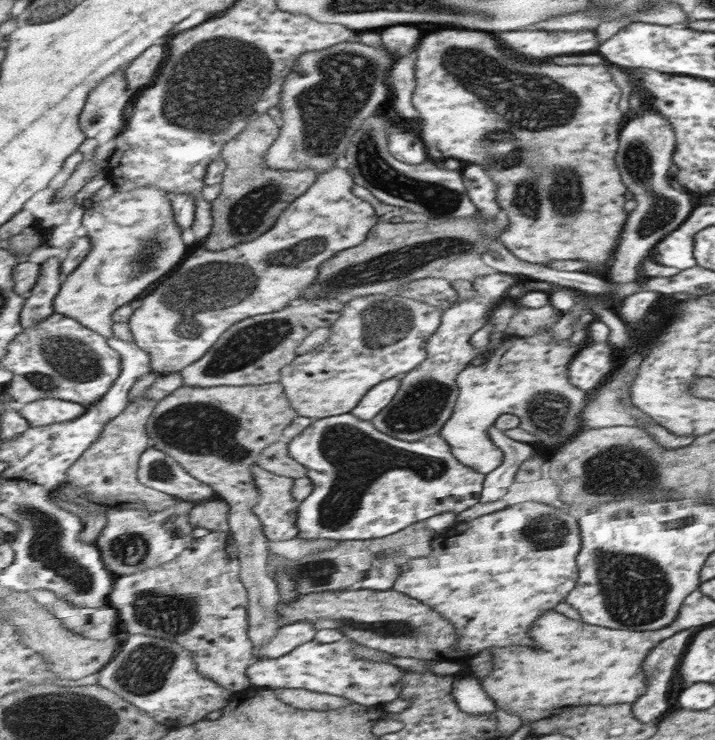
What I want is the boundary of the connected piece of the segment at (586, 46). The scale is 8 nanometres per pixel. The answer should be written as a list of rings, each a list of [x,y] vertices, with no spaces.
[[[502,32],[498,34],[500,42],[512,50],[512,54],[520,52],[520,58],[528,58],[530,62],[546,62],[552,56],[562,54],[588,54],[596,52],[596,34],[594,32]]]

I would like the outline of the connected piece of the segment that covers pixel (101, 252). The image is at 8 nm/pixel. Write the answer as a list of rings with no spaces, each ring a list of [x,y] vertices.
[[[157,187],[119,191],[105,202],[86,207],[84,225],[94,248],[80,268],[64,278],[55,308],[57,313],[79,319],[110,338],[115,336],[114,318],[119,309],[135,302],[142,292],[180,266],[192,248],[182,238],[173,196]]]

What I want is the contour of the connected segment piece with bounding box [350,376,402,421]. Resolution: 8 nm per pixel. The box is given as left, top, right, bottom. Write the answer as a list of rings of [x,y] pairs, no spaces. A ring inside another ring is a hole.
[[[401,377],[388,378],[368,390],[366,396],[350,413],[358,418],[371,421],[396,396],[396,392],[400,390]]]

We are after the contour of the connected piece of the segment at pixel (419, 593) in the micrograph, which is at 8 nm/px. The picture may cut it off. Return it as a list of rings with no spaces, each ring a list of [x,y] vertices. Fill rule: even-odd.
[[[530,501],[528,503],[518,503],[511,507],[500,509],[499,511],[478,517],[470,522],[464,524],[466,530],[463,533],[453,535],[450,537],[443,536],[443,533],[436,536],[431,536],[433,551],[426,557],[411,558],[410,562],[406,561],[404,565],[400,565],[400,572],[398,579],[394,581],[393,589],[396,592],[408,595],[416,600],[422,601],[424,604],[432,607],[438,613],[442,613],[442,617],[447,618],[452,625],[456,626],[456,632],[460,633],[461,642],[457,643],[457,654],[464,655],[464,657],[471,658],[485,649],[506,649],[504,646],[514,646],[514,644],[522,644],[522,646],[536,646],[534,640],[530,638],[530,626],[536,622],[538,616],[546,614],[548,610],[552,610],[556,605],[559,605],[567,594],[574,588],[578,580],[578,569],[576,564],[576,557],[581,549],[580,532],[578,532],[578,524],[576,518],[570,516],[566,512],[566,506],[556,508],[556,505]]]

